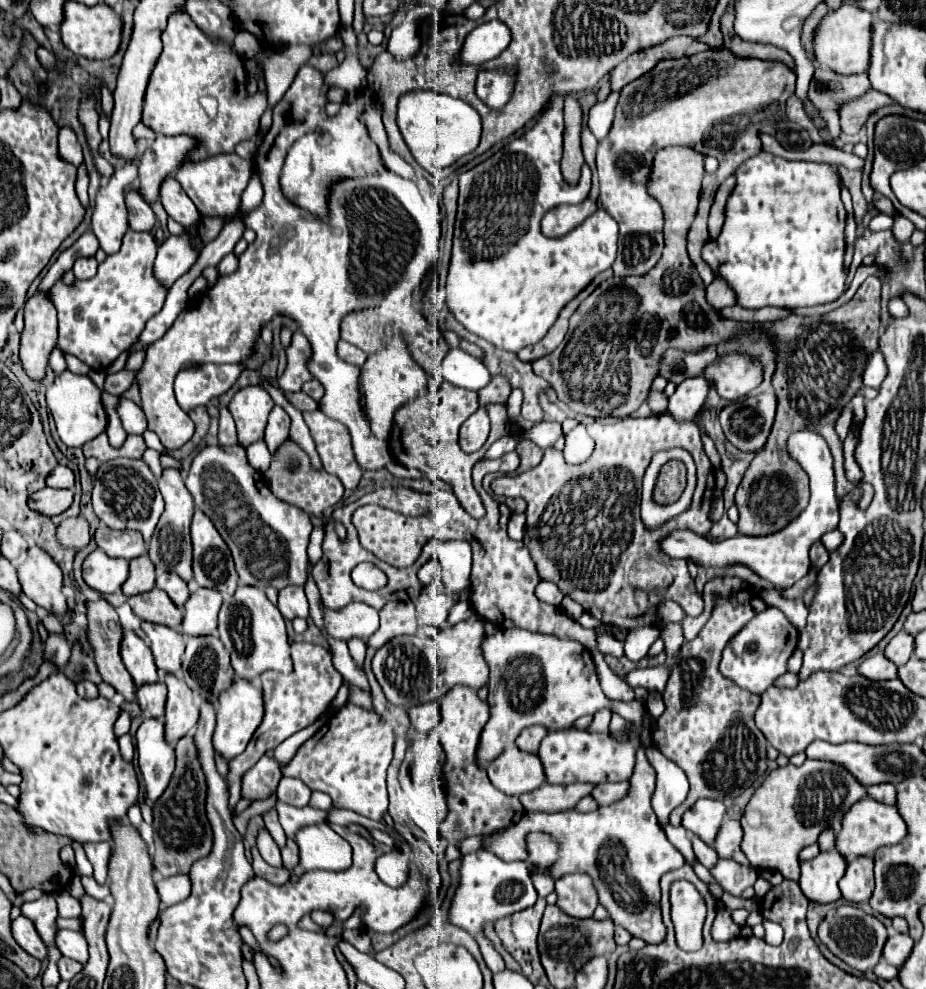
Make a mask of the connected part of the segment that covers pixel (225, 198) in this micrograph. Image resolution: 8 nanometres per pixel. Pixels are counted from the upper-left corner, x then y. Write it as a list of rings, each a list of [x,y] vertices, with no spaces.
[[[238,154],[212,156],[204,162],[184,164],[184,168],[178,170],[176,178],[188,192],[188,196],[192,198],[202,216],[228,216],[232,214],[230,208],[234,208],[236,212],[236,208],[242,202],[242,192],[246,190],[252,178],[251,161],[240,158]]]

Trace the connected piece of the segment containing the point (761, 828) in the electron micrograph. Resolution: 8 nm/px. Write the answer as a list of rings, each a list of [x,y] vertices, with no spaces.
[[[806,760],[802,766],[788,764],[772,770],[752,794],[740,818],[744,830],[742,850],[746,852],[750,866],[756,870],[778,870],[784,878],[798,880],[798,854],[818,840],[818,834],[828,828],[834,814],[830,812],[826,820],[826,816],[818,812],[818,806],[814,806],[814,798],[824,796],[824,790],[848,790],[844,784],[846,780],[852,780],[852,776],[844,768],[820,760]]]

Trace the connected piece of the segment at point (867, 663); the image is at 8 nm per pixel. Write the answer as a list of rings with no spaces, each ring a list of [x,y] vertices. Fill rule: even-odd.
[[[882,654],[866,658],[858,666],[858,672],[864,674],[864,678],[868,678],[868,680],[892,680],[892,678],[896,678],[896,666],[888,658],[884,658]]]

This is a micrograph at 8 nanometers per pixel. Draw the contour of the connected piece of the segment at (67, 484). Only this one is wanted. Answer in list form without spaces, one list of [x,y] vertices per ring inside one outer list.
[[[56,466],[46,480],[50,488],[74,488],[74,472],[68,466]]]

